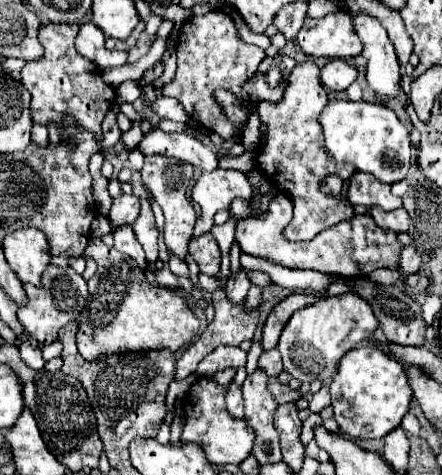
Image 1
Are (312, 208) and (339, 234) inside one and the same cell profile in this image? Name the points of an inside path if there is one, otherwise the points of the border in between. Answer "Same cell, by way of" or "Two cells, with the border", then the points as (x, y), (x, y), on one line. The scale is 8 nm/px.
Two cells, with the border (287, 239), (293, 242), (312, 240), (324, 229), (333, 227), (342, 221), (350, 220), (355, 214)

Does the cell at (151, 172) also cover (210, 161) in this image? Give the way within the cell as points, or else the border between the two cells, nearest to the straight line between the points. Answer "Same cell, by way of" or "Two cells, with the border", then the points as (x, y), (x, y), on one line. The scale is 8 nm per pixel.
Two cells, with the border (145, 156), (153, 154), (165, 155), (166, 157), (179, 159), (180, 161), (189, 163), (190, 165), (193, 165), (195, 169)

